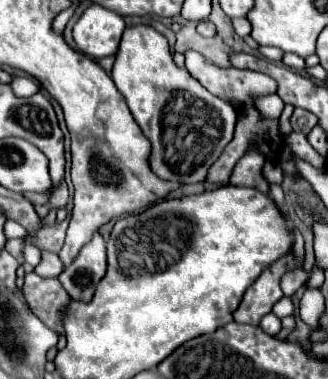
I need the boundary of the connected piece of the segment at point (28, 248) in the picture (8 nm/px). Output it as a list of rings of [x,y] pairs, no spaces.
[[[23,239],[23,241],[27,241],[25,245],[23,245],[23,259],[29,263],[29,265],[37,265],[39,261],[41,261],[41,253],[39,253],[39,249],[29,241],[29,239]]]

